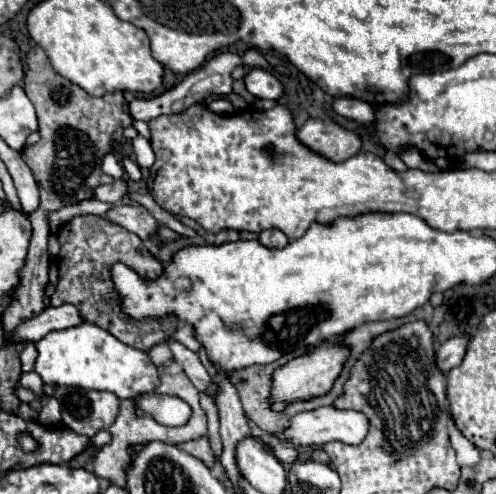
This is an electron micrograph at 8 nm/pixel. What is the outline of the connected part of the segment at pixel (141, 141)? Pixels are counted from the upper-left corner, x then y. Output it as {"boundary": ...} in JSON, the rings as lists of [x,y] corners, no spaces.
{"boundary":[[[137,136],[131,140],[131,146],[133,146],[133,156],[135,156],[137,166],[139,168],[151,168],[155,162],[155,156],[153,156],[149,140],[143,136]]]}

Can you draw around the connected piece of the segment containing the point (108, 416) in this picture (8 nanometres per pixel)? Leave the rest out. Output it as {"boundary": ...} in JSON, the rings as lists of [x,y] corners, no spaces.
{"boundary":[[[53,386],[53,398],[61,404],[63,424],[81,436],[93,436],[99,430],[107,430],[119,408],[119,400],[111,392],[75,386]]]}

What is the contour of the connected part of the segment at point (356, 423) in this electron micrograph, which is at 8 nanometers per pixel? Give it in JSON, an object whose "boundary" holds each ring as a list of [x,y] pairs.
{"boundary":[[[317,408],[299,412],[289,420],[289,426],[275,436],[295,446],[323,446],[329,440],[345,444],[361,444],[367,424],[361,412],[341,412],[337,408]]]}

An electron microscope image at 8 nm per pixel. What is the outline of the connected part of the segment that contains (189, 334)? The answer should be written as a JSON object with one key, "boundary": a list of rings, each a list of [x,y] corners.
{"boundary":[[[179,324],[179,330],[173,336],[175,340],[181,340],[181,344],[185,344],[187,348],[193,348],[195,352],[199,350],[197,340],[193,340],[193,328],[189,328],[189,324]]]}

